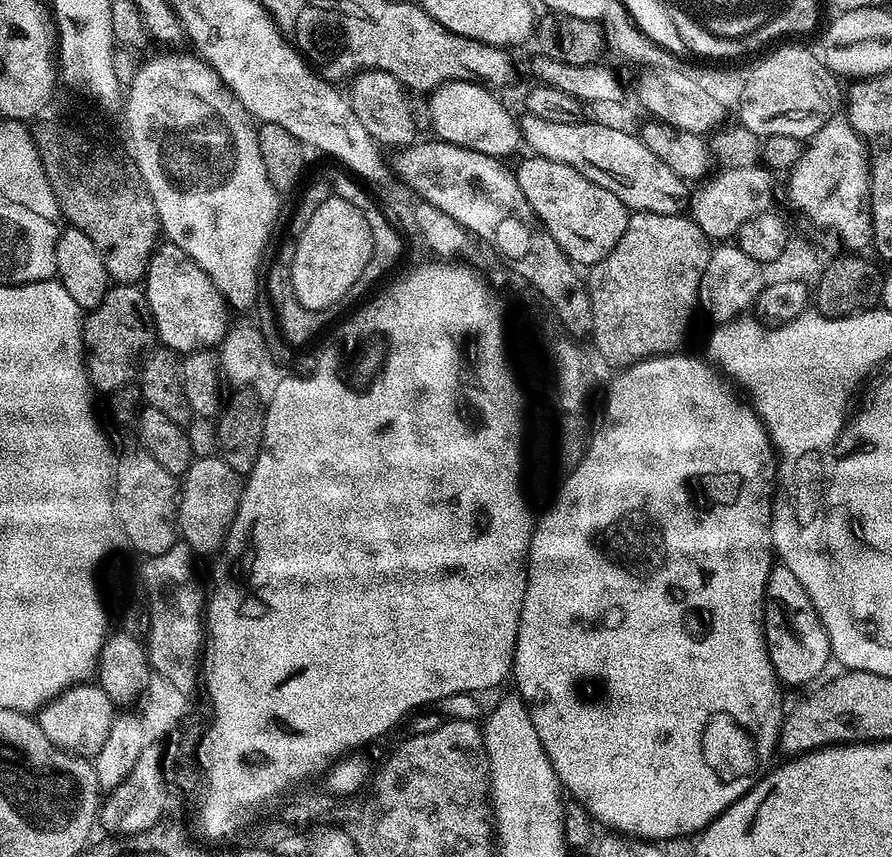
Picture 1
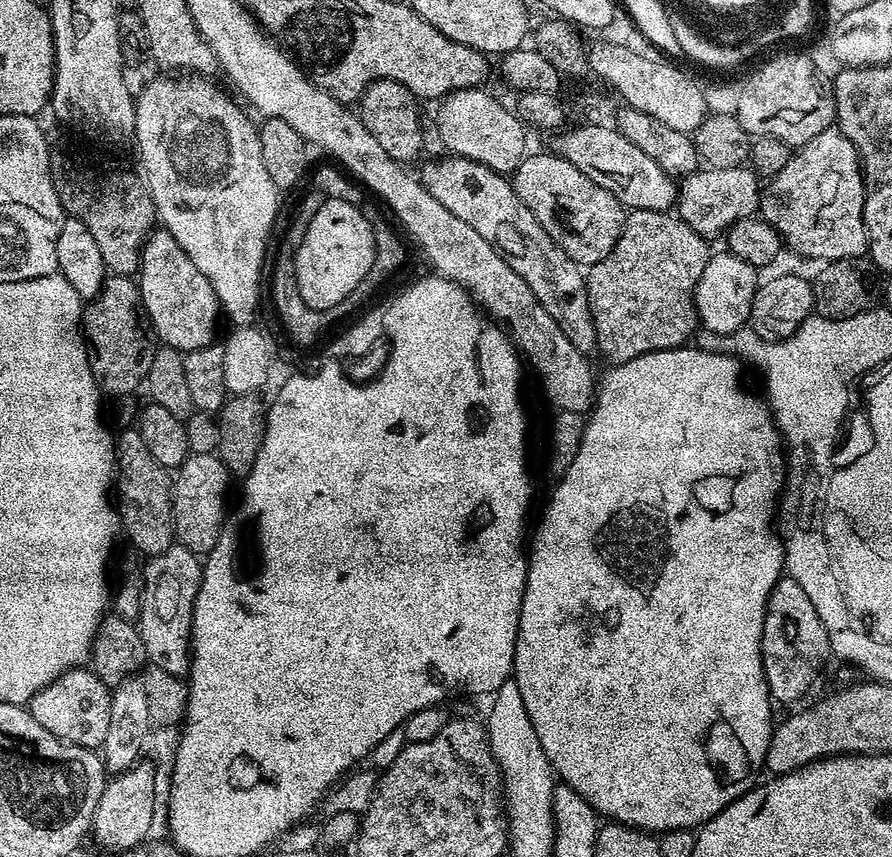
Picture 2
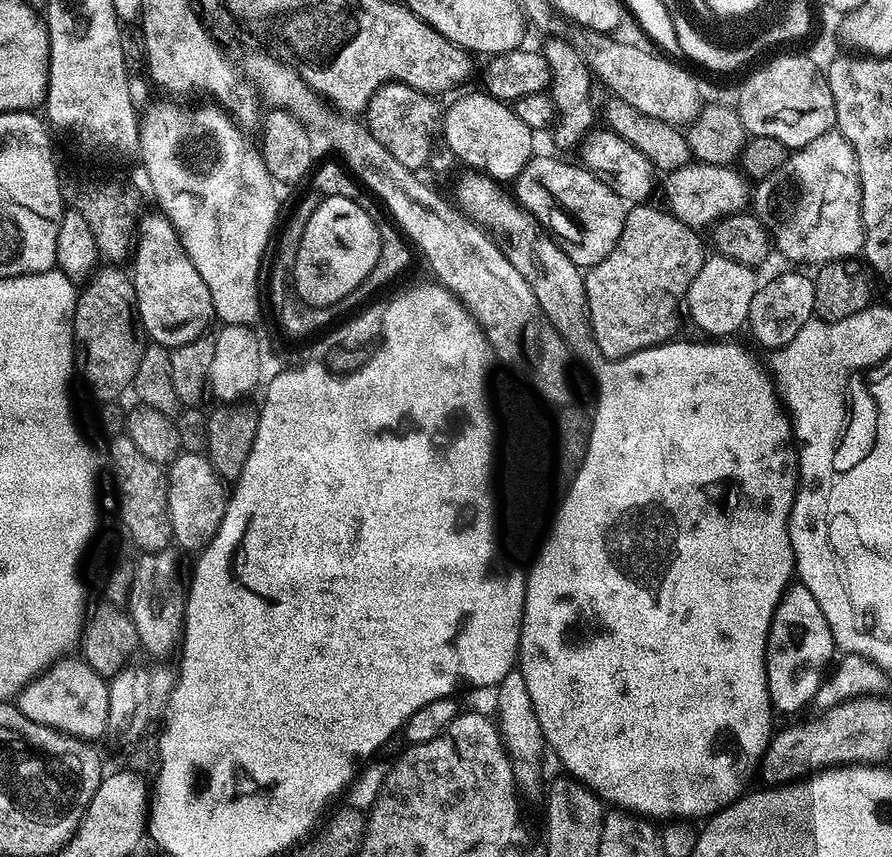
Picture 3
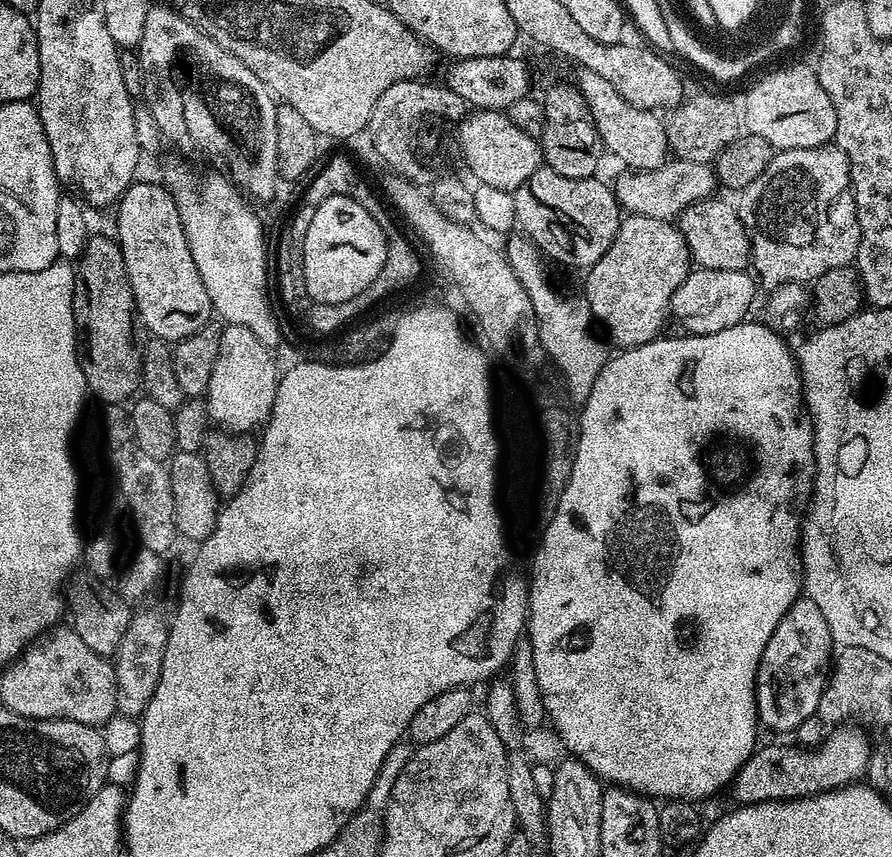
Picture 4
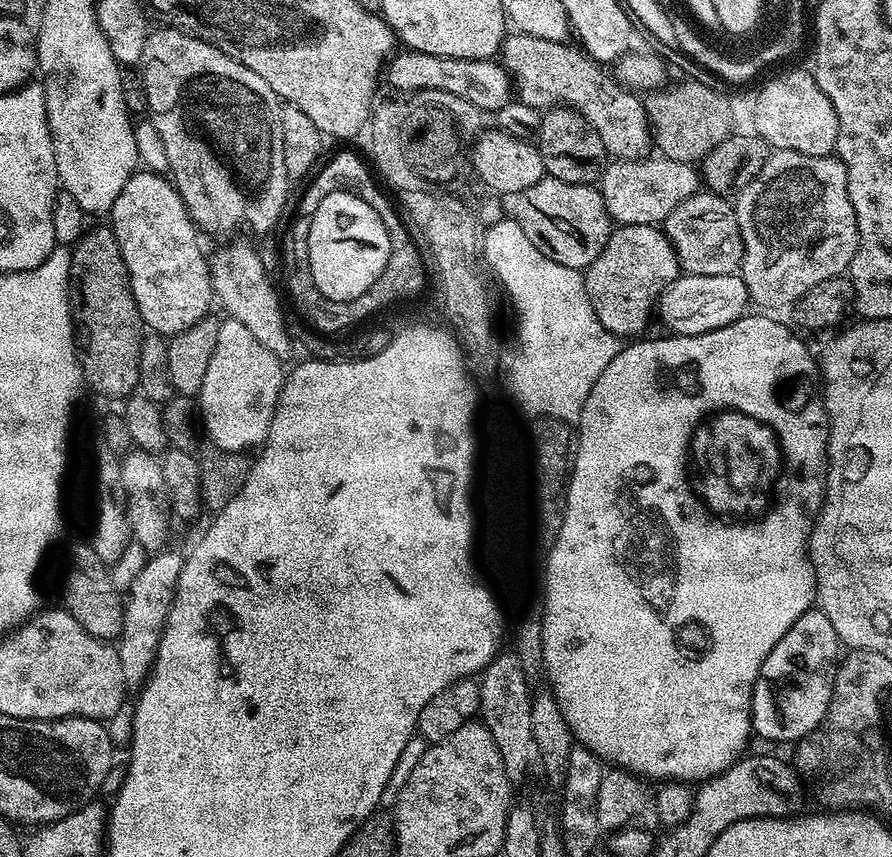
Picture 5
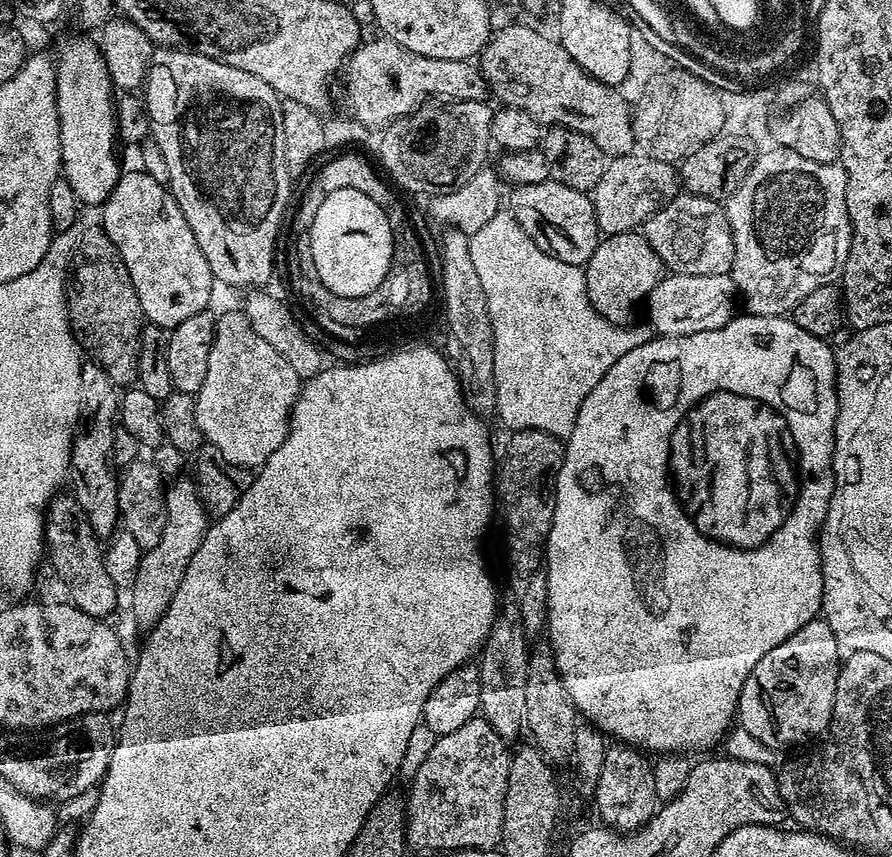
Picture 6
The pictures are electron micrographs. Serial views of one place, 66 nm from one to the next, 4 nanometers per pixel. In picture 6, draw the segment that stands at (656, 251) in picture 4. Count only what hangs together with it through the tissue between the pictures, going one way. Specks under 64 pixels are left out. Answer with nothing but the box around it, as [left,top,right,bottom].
[583,230,666,325]

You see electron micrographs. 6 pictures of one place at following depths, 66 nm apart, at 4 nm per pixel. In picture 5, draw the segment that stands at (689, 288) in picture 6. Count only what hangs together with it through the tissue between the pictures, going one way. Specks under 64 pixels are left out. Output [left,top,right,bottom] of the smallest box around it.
[658,274,750,336]

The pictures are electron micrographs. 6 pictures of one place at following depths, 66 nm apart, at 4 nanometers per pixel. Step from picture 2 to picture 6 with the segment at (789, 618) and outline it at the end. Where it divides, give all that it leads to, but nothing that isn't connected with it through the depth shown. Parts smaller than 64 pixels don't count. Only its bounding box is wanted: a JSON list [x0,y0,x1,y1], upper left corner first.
[739,618,842,750]

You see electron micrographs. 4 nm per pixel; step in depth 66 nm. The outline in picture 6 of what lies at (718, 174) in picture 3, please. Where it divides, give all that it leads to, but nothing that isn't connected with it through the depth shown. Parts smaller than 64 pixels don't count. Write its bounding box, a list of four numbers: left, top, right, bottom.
[590,154,678,236]

